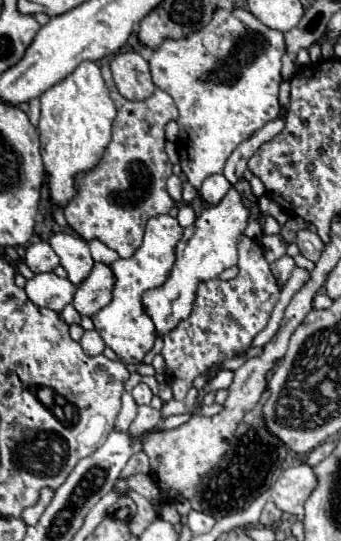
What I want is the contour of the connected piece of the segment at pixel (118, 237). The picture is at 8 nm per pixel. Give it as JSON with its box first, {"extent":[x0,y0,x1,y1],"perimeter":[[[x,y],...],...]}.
{"extent":[65,62,177,258],"perimeter":[[[107,62],[101,64],[101,72],[117,106],[113,138],[97,166],[75,176],[75,196],[65,206],[65,220],[81,238],[97,238],[121,258],[129,258],[142,244],[147,220],[157,214],[167,214],[175,206],[165,186],[171,176],[171,162],[165,154],[165,124],[177,118],[177,106],[159,88],[147,100],[125,100],[113,84]]]}

